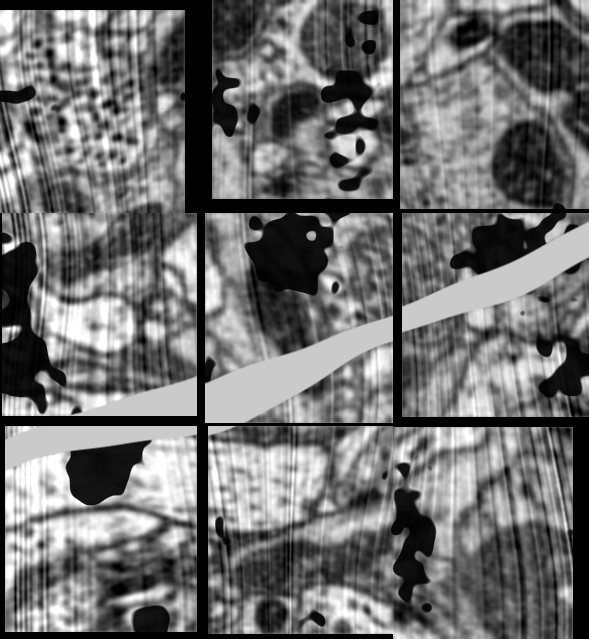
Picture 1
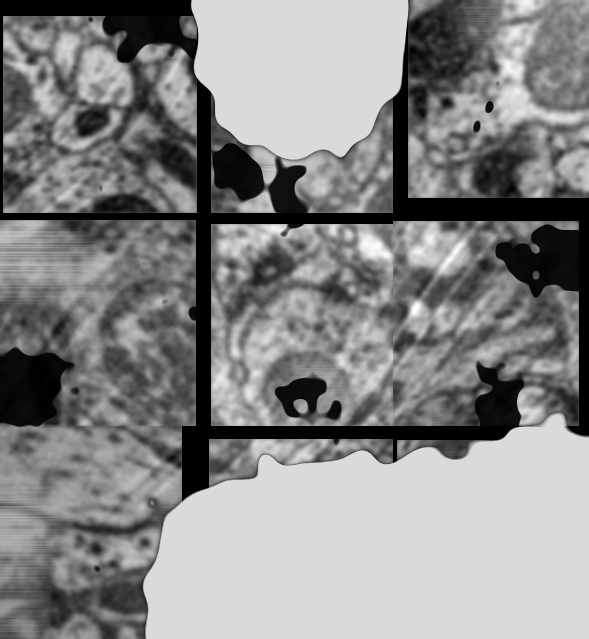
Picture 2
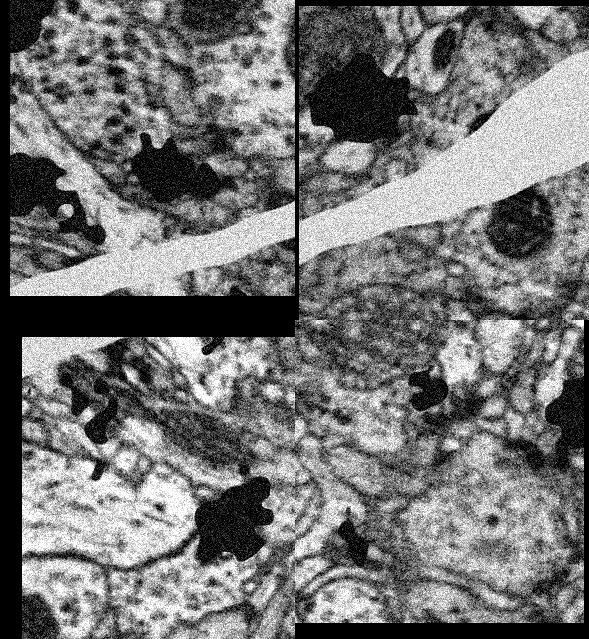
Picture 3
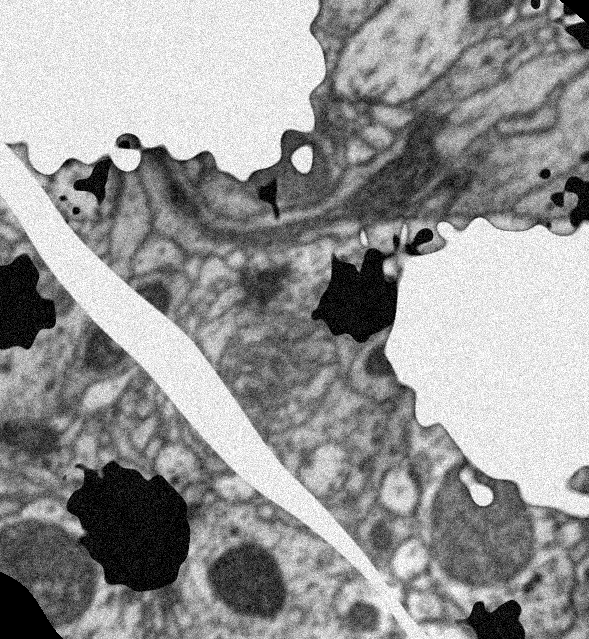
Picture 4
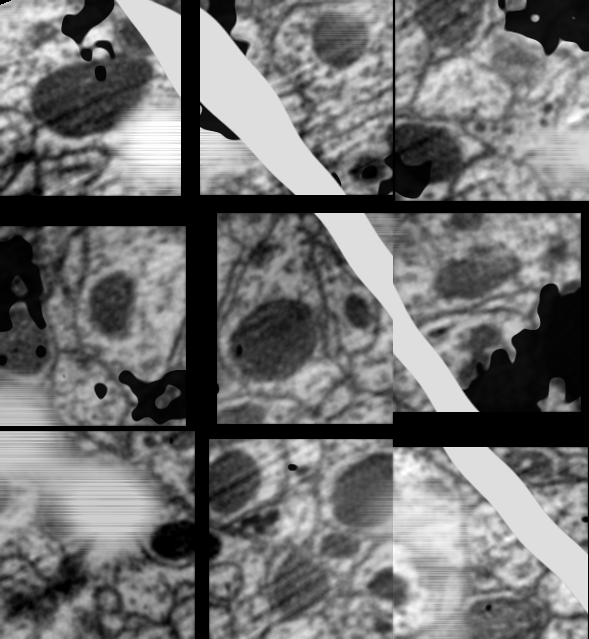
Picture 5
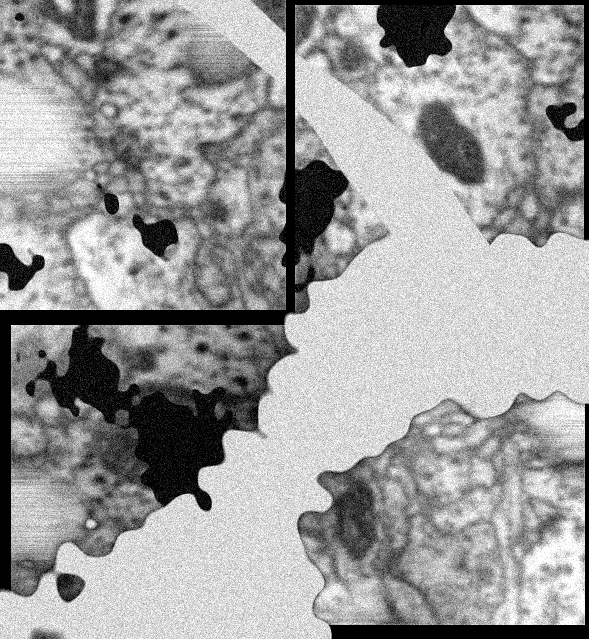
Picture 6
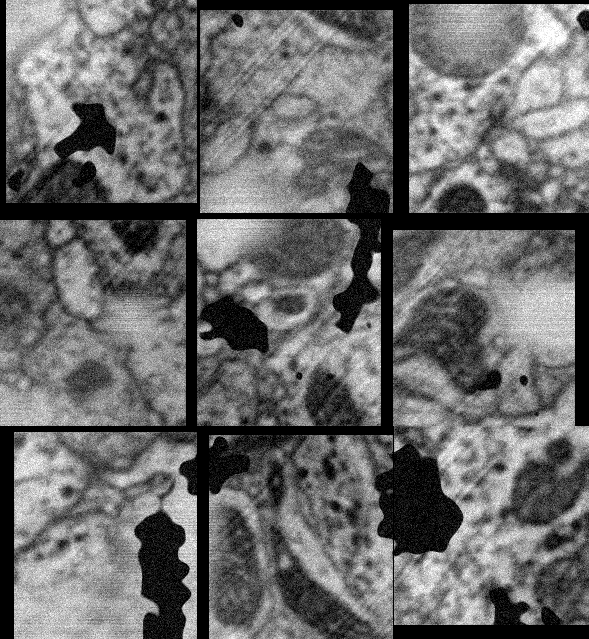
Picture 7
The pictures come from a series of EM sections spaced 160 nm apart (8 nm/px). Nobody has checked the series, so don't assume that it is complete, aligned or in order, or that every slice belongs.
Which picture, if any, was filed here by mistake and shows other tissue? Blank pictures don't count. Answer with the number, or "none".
5

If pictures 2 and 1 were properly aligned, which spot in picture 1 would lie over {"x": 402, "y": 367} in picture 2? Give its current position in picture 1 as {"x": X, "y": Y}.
{"x": 289, "y": 537}

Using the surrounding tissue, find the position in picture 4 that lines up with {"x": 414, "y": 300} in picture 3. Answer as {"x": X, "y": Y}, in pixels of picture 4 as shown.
{"x": 282, "y": 427}

